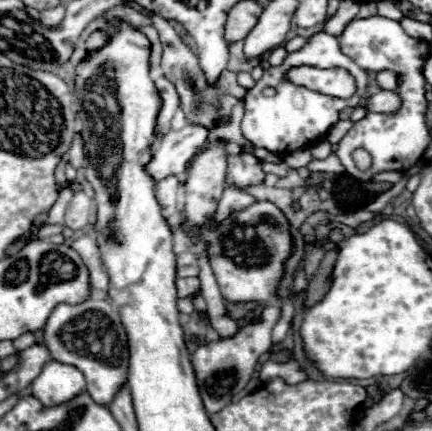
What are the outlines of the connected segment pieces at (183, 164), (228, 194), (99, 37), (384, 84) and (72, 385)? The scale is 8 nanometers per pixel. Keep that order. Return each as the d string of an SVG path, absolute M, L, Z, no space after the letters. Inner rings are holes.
M187 125L181 131L171 131L161 139L155 139L151 145L151 161L145 165L145 171L161 181L169 175L181 177L187 169L187 163L207 145L207 129L199 125Z
M229 185L219 201L219 207L217 207L217 213L215 213L215 219L221 221L225 217L229 217L229 213L237 211L237 209L245 209L249 207L251 203L255 203L255 197L251 197L245 189L241 187L235 187L235 185Z
M99 29L99 31L93 31L89 35L89 39L85 43L85 49L87 49L87 53L95 53L95 51L103 49L107 43L109 43L109 33L103 31L103 29Z
M381 71L377 75L377 81L379 81L381 89L395 89L399 85L399 75L393 71Z
M49 361L41 375L33 379L31 393L43 405L59 405L61 401L69 401L77 393L85 391L85 377L83 373L67 363Z

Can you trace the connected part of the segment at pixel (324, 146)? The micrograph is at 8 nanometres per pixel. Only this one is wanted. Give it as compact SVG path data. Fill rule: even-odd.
M321 139L319 143L311 145L309 149L311 149L311 153L313 153L315 159L325 159L325 157L329 157L329 153L331 153L331 143L329 143L327 139Z

